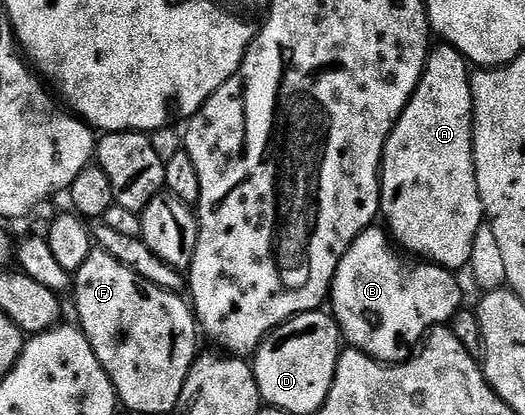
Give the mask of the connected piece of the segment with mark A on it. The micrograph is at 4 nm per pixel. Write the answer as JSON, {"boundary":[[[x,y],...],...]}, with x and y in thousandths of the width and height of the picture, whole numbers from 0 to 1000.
{"boundary":[[[840,113],[813,133],[800,198],[735,333],[724,417],[724,520],[735,528],[741,566],[766,586],[775,610],[790,607],[790,619],[874,651],[895,634],[901,578],[922,537],[922,513],[903,407],[899,173],[869,118]]]}

